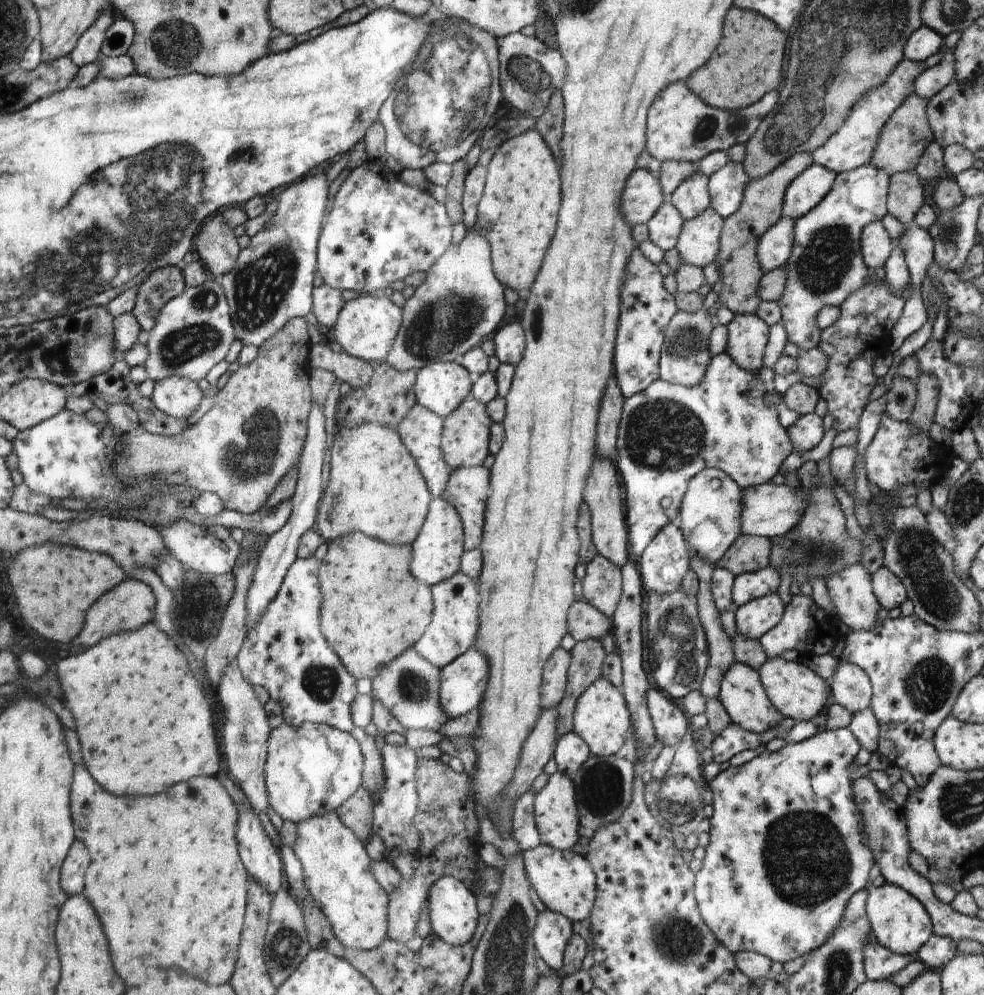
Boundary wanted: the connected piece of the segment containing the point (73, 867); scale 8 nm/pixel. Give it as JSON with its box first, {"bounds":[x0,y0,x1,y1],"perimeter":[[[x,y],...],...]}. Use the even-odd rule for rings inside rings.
{"bounds":[62,840,92,897],"perimeter":[[[77,840],[66,858],[62,871],[62,884],[70,897],[78,896],[86,890],[86,876],[92,865],[92,855],[86,842]]]}

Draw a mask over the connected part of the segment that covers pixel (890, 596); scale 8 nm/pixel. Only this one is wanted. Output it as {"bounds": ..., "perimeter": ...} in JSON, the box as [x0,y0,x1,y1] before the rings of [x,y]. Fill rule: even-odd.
{"bounds":[873,565,907,611],"perimeter":[[[884,565],[873,573],[874,594],[877,594],[882,607],[889,611],[900,607],[900,604],[906,600],[907,590],[898,575]]]}

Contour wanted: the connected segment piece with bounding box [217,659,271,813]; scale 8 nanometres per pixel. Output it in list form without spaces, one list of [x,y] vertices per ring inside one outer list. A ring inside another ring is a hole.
[[[236,659],[226,670],[222,684],[217,689],[218,696],[226,710],[223,731],[224,752],[227,756],[228,772],[234,782],[243,790],[248,803],[258,813],[268,810],[268,793],[264,782],[264,764],[267,756],[268,738],[271,728],[267,714],[253,685],[244,680]]]

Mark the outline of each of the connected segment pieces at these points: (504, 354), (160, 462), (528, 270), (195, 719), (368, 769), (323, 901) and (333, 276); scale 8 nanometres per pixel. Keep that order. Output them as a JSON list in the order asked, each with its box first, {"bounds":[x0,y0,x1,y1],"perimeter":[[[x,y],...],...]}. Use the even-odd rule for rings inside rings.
[{"bounds":[493,323,525,366],"perimeter":[[[520,323],[506,324],[494,335],[495,348],[493,354],[501,363],[516,366],[525,354],[524,327]]]},{"bounds":[117,317,314,515],"perimeter":[[[304,317],[293,318],[289,321],[284,329],[279,330],[272,338],[259,346],[257,357],[246,364],[240,366],[238,370],[233,372],[229,382],[218,392],[215,398],[215,405],[190,429],[184,430],[180,436],[166,436],[151,433],[144,429],[138,433],[122,433],[122,442],[125,450],[122,450],[121,457],[118,458],[117,473],[126,482],[128,486],[138,486],[143,482],[154,482],[162,486],[173,486],[174,488],[197,488],[202,493],[210,491],[219,494],[225,499],[225,508],[234,510],[243,515],[251,515],[257,511],[261,511],[262,506],[266,505],[269,497],[272,496],[274,489],[280,484],[282,478],[290,472],[292,466],[302,458],[302,453],[305,452],[306,438],[309,437],[309,414],[314,406],[314,365],[310,362],[310,338],[308,338],[308,326],[306,326]]]},{"bounds":[475,129,562,291],"perimeter":[[[535,129],[504,141],[487,165],[485,186],[477,207],[475,226],[490,245],[494,274],[502,286],[517,291],[530,290],[534,284],[556,230],[558,210],[562,208],[562,162],[550,150],[544,136]]]},{"bounds":[56,622,222,796],"perimeter":[[[156,622],[134,632],[107,638],[88,650],[63,659],[56,666],[68,708],[74,712],[88,770],[116,795],[154,796],[182,780],[216,777],[222,756],[214,730],[214,714],[206,698],[206,686],[194,676],[188,656]]]},{"bounds":[350,726,384,795],"perimeter":[[[354,726],[350,734],[361,743],[361,749],[365,755],[364,780],[361,786],[371,793],[378,795],[384,784],[384,767],[380,750],[374,743],[374,738],[368,735],[364,729]]]},{"bounds":[293,811,390,949],"perimeter":[[[336,811],[311,816],[297,826],[293,850],[302,863],[304,886],[330,921],[338,942],[348,949],[380,948],[386,938],[386,906],[390,898],[374,880],[370,858],[360,839],[338,818]]]},{"bounds":[318,160,452,295],"perimeter":[[[366,160],[358,168],[351,170],[338,192],[334,196],[330,214],[325,214],[324,225],[321,228],[321,241],[318,242],[318,274],[322,276],[325,284],[332,286],[338,290],[354,290],[354,292],[361,292],[362,295],[371,295],[376,290],[388,290],[390,292],[390,284],[403,280],[405,276],[410,276],[414,272],[426,272],[436,264],[437,260],[446,252],[450,242],[452,242],[452,224],[448,220],[446,209],[443,204],[438,204],[426,190],[422,190],[416,184],[406,184],[401,177],[395,175],[388,169],[383,169],[383,160]]]}]

